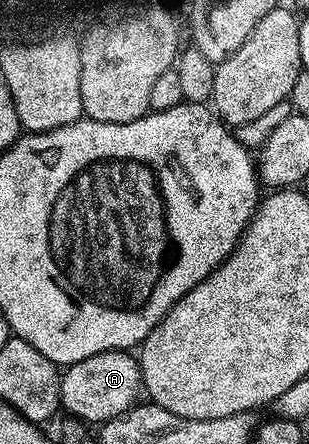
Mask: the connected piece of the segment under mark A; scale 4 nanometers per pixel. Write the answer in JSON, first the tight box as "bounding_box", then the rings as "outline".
{"bounding_box":[59,351,141,423],"outline":[[[127,351],[89,355],[89,359],[81,359],[81,363],[66,366],[59,378],[62,408],[84,423],[102,423],[129,411],[140,400],[139,393],[141,397],[139,363]]]}

